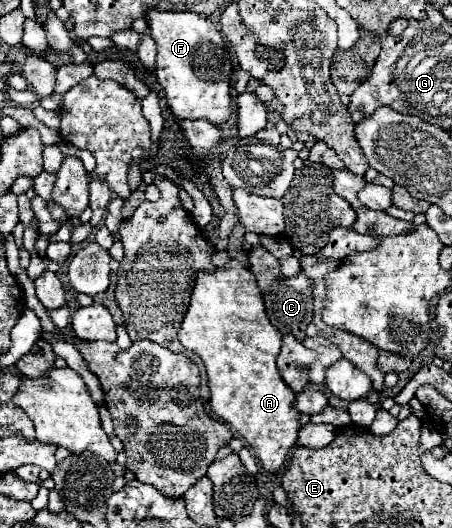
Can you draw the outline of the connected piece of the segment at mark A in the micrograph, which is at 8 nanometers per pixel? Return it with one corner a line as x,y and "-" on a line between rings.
231,260
223,268
215,268
215,272
199,272
195,278
195,286
191,292
189,308
183,318
181,330
179,330
179,342
201,356
207,378
209,378
209,390
211,390
211,410
229,424
233,432
239,434
257,454
263,468
267,472
277,472
291,448
297,442
297,430
299,430
299,412
293,408
295,392
287,388
287,384
281,380
279,370
275,366
275,358
281,348
283,334
269,322
263,296
257,288
255,276
245,268
241,262

